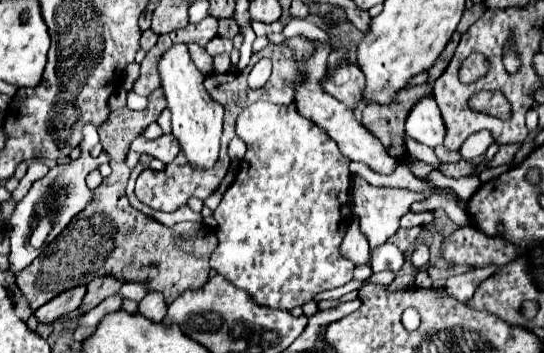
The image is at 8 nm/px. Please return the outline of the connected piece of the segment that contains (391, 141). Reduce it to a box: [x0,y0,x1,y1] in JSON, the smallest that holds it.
[361,85,431,161]

